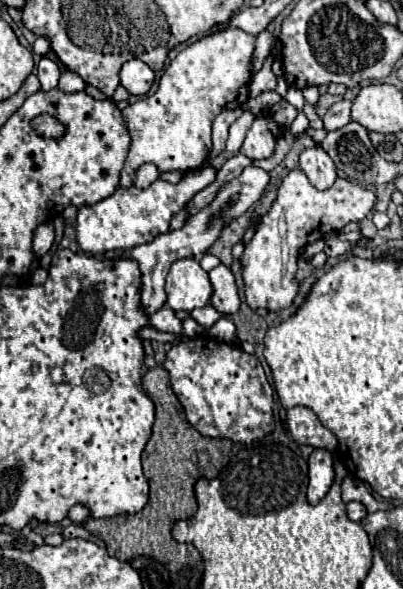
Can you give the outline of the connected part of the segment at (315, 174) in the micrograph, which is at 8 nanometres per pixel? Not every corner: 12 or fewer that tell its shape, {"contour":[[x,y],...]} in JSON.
{"contour":[[319,145],[301,153],[301,169],[317,189],[335,183],[337,169]]}

